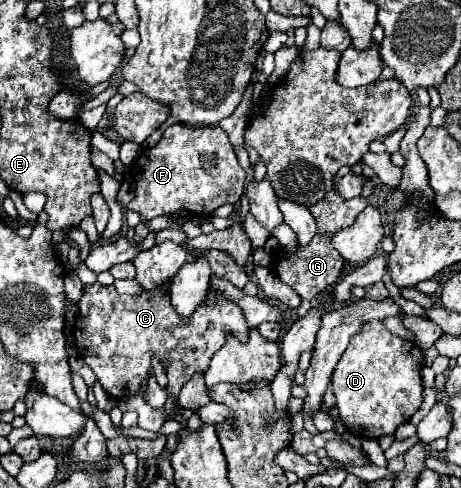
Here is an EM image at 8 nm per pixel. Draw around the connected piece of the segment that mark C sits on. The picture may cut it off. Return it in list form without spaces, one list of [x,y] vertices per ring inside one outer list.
[[[93,283],[85,285],[83,289],[83,295],[79,299],[79,315],[75,321],[75,343],[83,361],[92,369],[101,387],[117,401],[133,397],[141,389],[141,383],[149,377],[149,371],[153,369],[153,359],[157,359],[159,363],[167,363],[169,385],[165,387],[165,393],[167,397],[177,399],[183,385],[195,373],[207,371],[211,355],[223,345],[223,341],[227,341],[229,333],[239,337],[239,341],[247,341],[249,325],[243,317],[243,311],[233,301],[227,301],[227,297],[223,297],[221,293],[215,293],[215,289],[207,289],[203,305],[195,309],[191,317],[183,319],[175,313],[175,307],[169,301],[169,293],[163,289],[143,291],[139,295],[119,295],[113,285],[105,287],[101,283]]]

